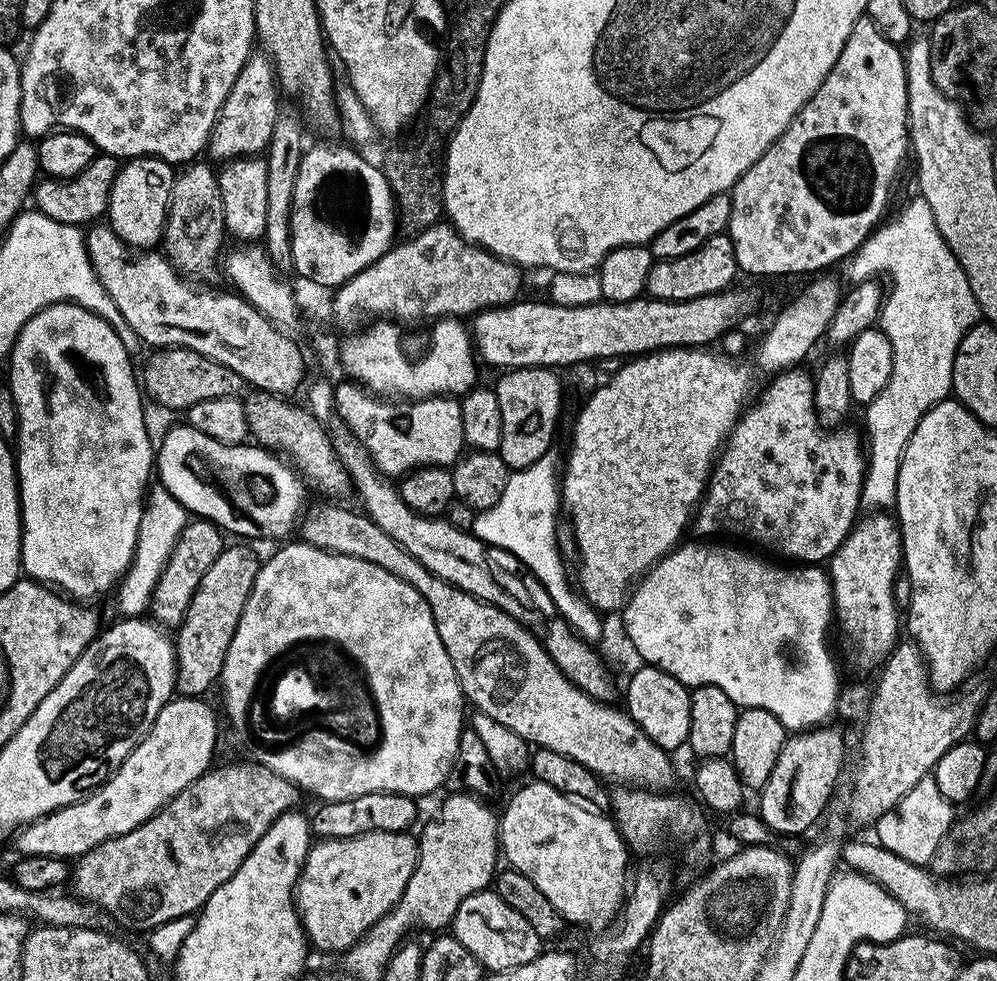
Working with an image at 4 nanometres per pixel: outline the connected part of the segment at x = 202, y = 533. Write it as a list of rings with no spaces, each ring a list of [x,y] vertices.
[[[199,518],[187,521],[177,541],[174,542],[173,552],[165,564],[165,569],[162,570],[161,577],[158,578],[157,585],[154,586],[150,616],[155,623],[167,626],[172,630],[180,627],[186,610],[190,606],[190,598],[194,594],[194,590],[198,590],[206,570],[210,570],[210,566],[214,566],[214,558],[218,558],[218,554],[224,551],[225,547],[225,533],[212,521]]]

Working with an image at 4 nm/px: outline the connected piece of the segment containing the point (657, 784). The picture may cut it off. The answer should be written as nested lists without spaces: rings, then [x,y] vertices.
[[[340,504],[325,505],[318,506],[312,511],[309,509],[305,513],[298,526],[298,532],[302,534],[301,539],[318,549],[346,553],[348,557],[361,557],[363,561],[374,562],[418,590],[423,600],[430,606],[434,626],[437,627],[438,636],[450,656],[451,665],[454,666],[465,699],[471,705],[473,703],[472,706],[477,711],[493,718],[499,725],[509,727],[525,743],[536,748],[552,750],[556,754],[566,754],[597,776],[606,780],[613,778],[613,783],[651,791],[667,791],[673,787],[671,784],[674,780],[674,766],[669,758],[671,755],[658,747],[632,721],[627,711],[614,710],[613,705],[596,700],[574,686],[550,658],[541,639],[524,628],[525,625],[521,621],[501,611],[500,608],[446,583],[432,571],[426,570],[417,559],[406,554],[388,534],[383,533],[367,513],[358,510],[354,512],[342,508],[344,506]]]

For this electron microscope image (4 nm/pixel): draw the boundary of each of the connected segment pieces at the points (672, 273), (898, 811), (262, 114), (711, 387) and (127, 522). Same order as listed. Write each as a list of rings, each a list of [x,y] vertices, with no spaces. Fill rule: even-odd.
[[[727,232],[714,234],[707,242],[702,242],[698,250],[682,254],[682,258],[656,260],[646,278],[646,292],[651,299],[666,302],[686,302],[690,298],[702,298],[706,294],[718,294],[737,283],[740,272],[738,258],[734,254],[734,242]]]
[[[929,774],[926,778],[922,778],[922,781],[918,782],[918,785],[914,786],[905,798],[900,800],[896,809],[887,811],[876,821],[874,831],[877,837],[875,836],[875,839],[881,847],[898,854],[899,857],[906,858],[911,864],[929,865],[935,847],[956,819],[954,810],[953,803],[940,792],[933,775]]]
[[[264,54],[249,56],[234,86],[230,86],[226,102],[222,102],[222,110],[208,139],[207,155],[212,155],[211,159],[219,162],[236,160],[240,156],[260,156],[268,147],[270,134],[274,134],[274,122],[282,111],[282,105],[276,101],[276,92],[278,81],[271,60]]]
[[[704,346],[662,348],[659,352],[641,354],[621,363],[624,365],[585,402],[584,409],[576,420],[576,429],[572,432],[572,449],[568,452],[568,465],[565,468],[563,465],[562,468],[562,500],[566,508],[572,511],[572,524],[576,527],[576,548],[580,551],[581,586],[579,587],[582,589],[584,599],[601,614],[619,613],[634,587],[634,581],[685,539],[684,531],[690,528],[690,517],[704,498],[708,478],[712,475],[713,463],[723,449],[728,433],[732,431],[753,395],[752,387],[756,384],[756,372],[746,361],[740,360],[744,358],[737,358],[720,350],[712,351],[716,350],[709,350]]]
[[[51,304],[42,309],[38,314],[34,314],[34,318],[30,318],[30,322],[26,322],[26,326],[22,326],[22,330],[18,334],[18,338],[12,347],[12,355],[7,361],[8,364],[8,377],[6,383],[8,389],[12,392],[12,401],[16,407],[18,414],[18,430],[16,431],[16,439],[14,441],[14,459],[16,462],[16,479],[20,490],[20,563],[22,565],[22,572],[27,579],[37,580],[39,584],[46,584],[53,590],[59,590],[63,595],[77,601],[77,602],[96,602],[99,596],[104,596],[113,591],[124,577],[132,562],[132,556],[135,554],[136,540],[139,532],[139,522],[142,518],[144,510],[145,495],[149,490],[150,481],[154,476],[154,440],[148,437],[148,424],[144,421],[144,404],[142,399],[142,388],[138,383],[138,376],[132,373],[132,360],[130,357],[130,349],[122,342],[122,338],[118,338],[118,334],[113,330],[108,322],[106,322],[98,314],[91,312],[89,308],[83,308],[77,304]]]

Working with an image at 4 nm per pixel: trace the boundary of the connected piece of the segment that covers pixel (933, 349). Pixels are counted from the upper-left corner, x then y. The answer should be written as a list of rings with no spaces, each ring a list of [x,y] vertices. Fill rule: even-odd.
[[[922,195],[913,196],[913,200],[905,202],[904,209],[893,218],[892,224],[881,223],[846,264],[849,281],[852,282],[879,277],[881,275],[879,272],[888,272],[889,278],[892,279],[892,289],[890,287],[887,289],[884,306],[880,309],[878,327],[886,334],[886,338],[890,338],[890,346],[894,350],[894,370],[890,382],[886,382],[883,396],[874,398],[870,405],[871,411],[880,412],[888,400],[888,415],[868,415],[866,430],[864,429],[866,463],[860,502],[868,510],[886,510],[895,505],[898,469],[901,466],[905,446],[918,422],[936,405],[936,401],[949,399],[956,351],[965,334],[981,319],[974,290],[970,290],[970,282],[958,258],[954,258],[950,246],[937,230],[930,202],[926,202],[926,198]],[[904,392],[908,392],[909,400],[904,400]]]

